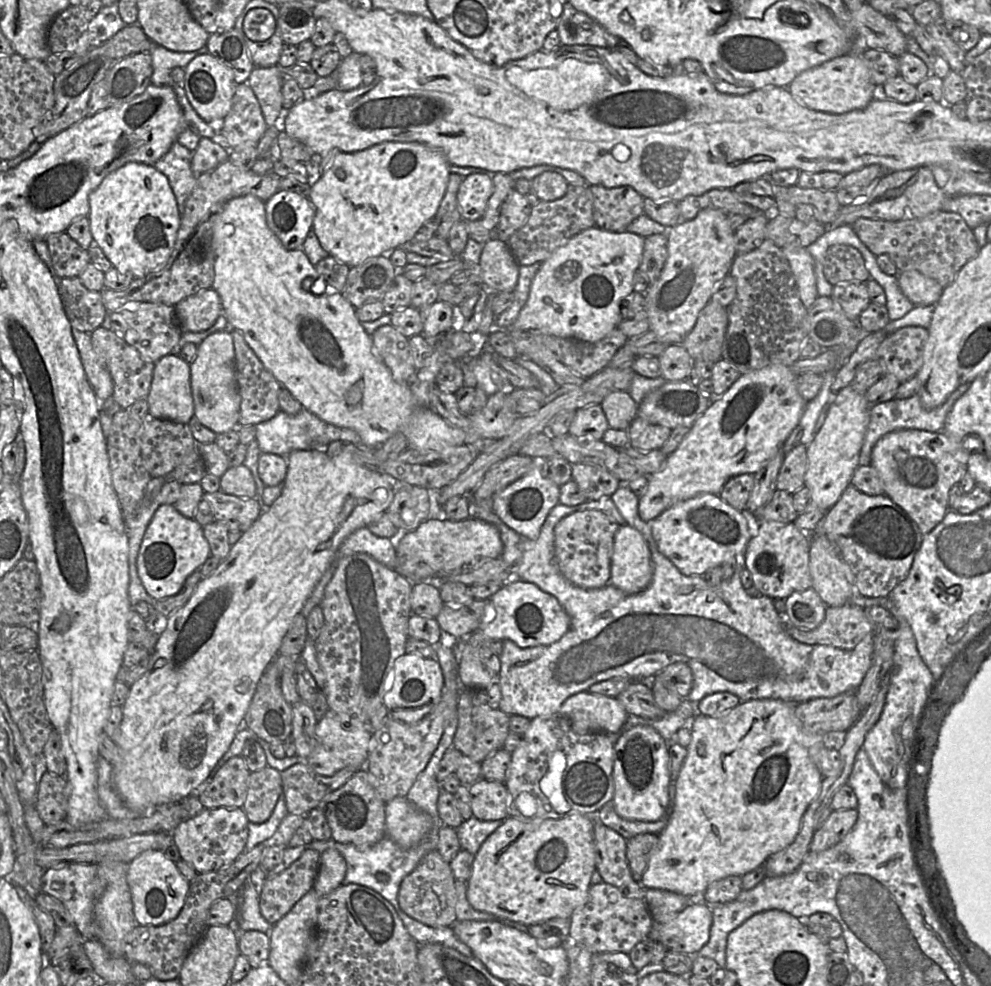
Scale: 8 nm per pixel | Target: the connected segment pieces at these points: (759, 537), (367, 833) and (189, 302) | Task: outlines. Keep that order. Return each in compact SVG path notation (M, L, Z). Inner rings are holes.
M760 522L757 535L747 544L744 559L754 586L764 596L772 599L786 599L794 592L812 587L809 567L810 537L798 529L793 522Z
M361 769L342 787L324 797L317 808L325 815L334 841L368 849L386 836L385 806L376 789L376 779L368 770Z
M212 288L185 298L175 310L183 331L190 332L208 330L223 312L221 298Z

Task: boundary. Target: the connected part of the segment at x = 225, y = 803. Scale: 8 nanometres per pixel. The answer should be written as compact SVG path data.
M242 755L230 758L198 796L200 803L204 808L242 808L247 797L250 773Z

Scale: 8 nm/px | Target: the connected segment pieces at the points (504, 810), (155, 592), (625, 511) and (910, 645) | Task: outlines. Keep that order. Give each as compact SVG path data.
M480 779L468 787L472 816L482 821L508 817L508 791L504 783Z
M161 504L149 523L137 558L137 570L146 592L156 600L177 594L187 577L210 556L210 545L202 525L195 518L183 516L172 504Z
M621 483L620 487L610 498L624 518L625 525L629 525L639 531L643 538L646 538L647 545L649 545L649 542L655 542L650 523L643 521L639 516L639 498L628 488L626 483Z
M854 593L850 603L863 608L882 606L887 608L897 619L898 628L894 631L893 667L889 674L889 688L881 716L865 736L862 747L882 779L891 788L905 788L907 764L911 755L913 735L927 700L928 692L934 682L934 677L921 658L914 633L907 620L890 605L886 597L866 597Z

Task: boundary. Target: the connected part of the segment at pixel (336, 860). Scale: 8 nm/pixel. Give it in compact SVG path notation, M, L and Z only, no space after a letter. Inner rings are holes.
M327 849L320 856L320 864L313 889L320 897L336 890L346 875L347 863L336 849Z

